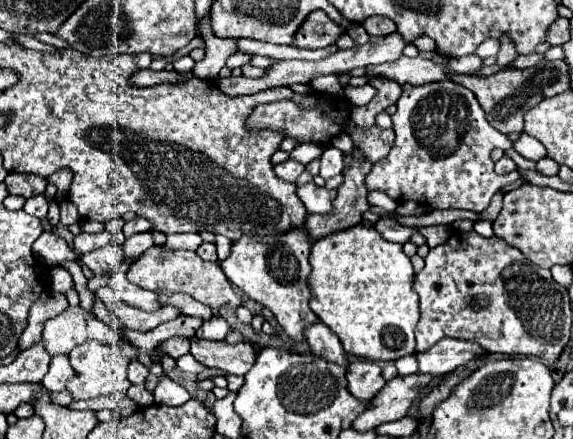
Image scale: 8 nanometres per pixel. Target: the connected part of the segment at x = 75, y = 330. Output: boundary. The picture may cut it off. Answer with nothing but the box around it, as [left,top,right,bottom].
[42,306,138,358]

